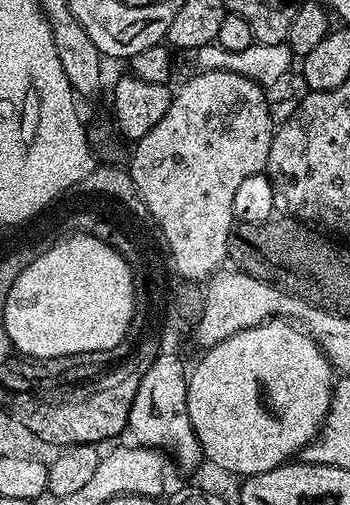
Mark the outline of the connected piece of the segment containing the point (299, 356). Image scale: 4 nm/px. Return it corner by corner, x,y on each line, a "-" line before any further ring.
279,317
207,348
188,376
190,425
207,462
247,477
299,456
328,416
334,368
307,331

